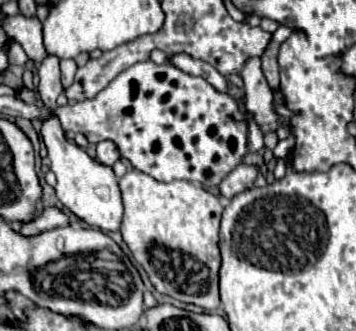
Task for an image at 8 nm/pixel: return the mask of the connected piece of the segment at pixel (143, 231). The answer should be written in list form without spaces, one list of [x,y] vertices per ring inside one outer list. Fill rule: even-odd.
[[[128,170],[118,184],[124,202],[124,218],[120,226],[122,238],[136,262],[146,270],[154,288],[180,302],[216,310],[220,306],[220,198],[192,182],[158,182],[140,170]]]

